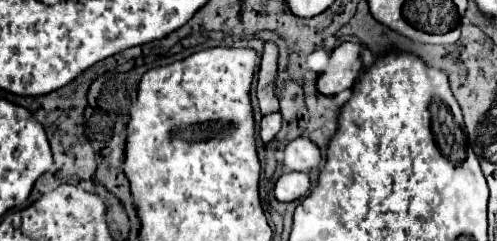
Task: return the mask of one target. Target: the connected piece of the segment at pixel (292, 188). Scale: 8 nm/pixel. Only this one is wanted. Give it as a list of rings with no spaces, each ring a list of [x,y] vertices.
[[[284,173],[274,187],[274,195],[278,201],[294,201],[300,199],[302,195],[306,195],[310,191],[312,183],[310,183],[310,175],[308,173]]]

